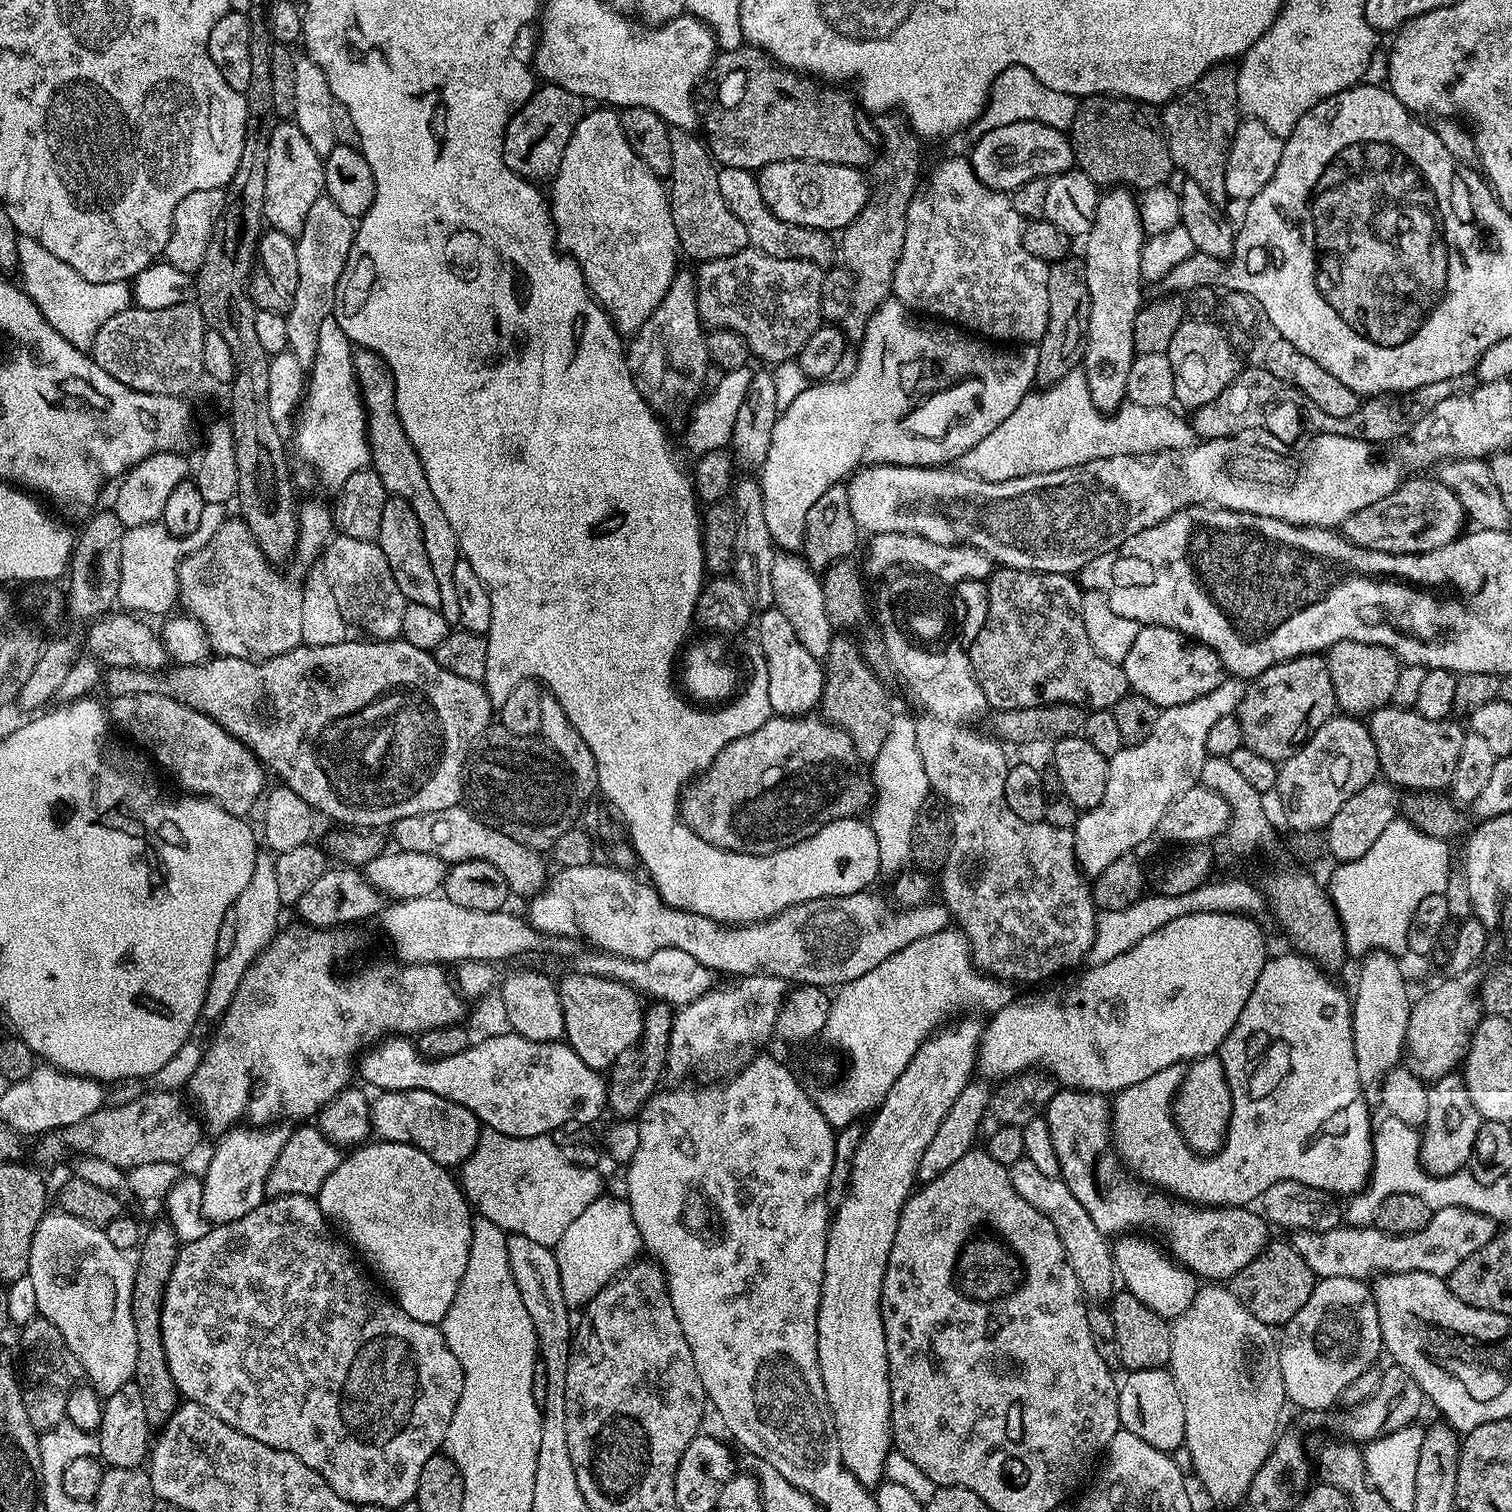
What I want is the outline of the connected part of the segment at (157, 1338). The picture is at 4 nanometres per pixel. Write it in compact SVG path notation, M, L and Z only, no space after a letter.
M160 1218L157 1224L147 1225L134 1263L134 1290L132 1309L134 1310L134 1330L138 1330L138 1362L134 1382L142 1390L142 1402L146 1402L149 1425L160 1426L172 1417L172 1412L181 1403L180 1391L176 1388L170 1366L166 1362L166 1350L162 1346L162 1306L174 1262L181 1250L181 1242L174 1234L167 1219Z

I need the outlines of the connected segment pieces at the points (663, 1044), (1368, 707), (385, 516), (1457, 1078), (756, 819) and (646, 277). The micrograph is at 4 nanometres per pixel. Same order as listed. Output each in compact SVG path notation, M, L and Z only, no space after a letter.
M652 1002L647 1005L644 1013L644 1033L640 1035L640 1042L631 1048L622 1058L612 1065L607 1077L608 1102L607 1111L613 1112L616 1118L639 1117L644 1104L661 1087L660 1075L663 1077L668 1063L668 1043L674 1012L663 1002Z
M1343 640L1327 649L1326 659L1330 682L1334 682L1336 706L1341 713L1364 718L1391 701L1402 661L1393 652L1386 650L1386 646Z
M389 495L382 510L378 543L382 554L386 554L386 562L390 562L390 570L398 582L398 590L402 590L404 599L410 604L439 608L438 582L434 582L434 570L430 570L430 558L426 558L426 546L422 542L422 526L418 526L414 510L402 498Z
M1448 1072L1442 1078L1431 1081L1428 1114L1420 1137L1420 1164L1431 1176L1449 1176L1465 1171L1469 1167L1474 1138L1478 1138L1481 1123L1482 1118L1474 1102L1470 1102L1470 1090L1466 1090L1463 1075Z
M773 714L768 717L763 726L754 730L754 734L746 734L742 738L730 742L720 751L718 758L714 758L714 762L710 762L708 769L700 773L684 789L684 795L680 798L680 819L690 830L694 830L694 834L698 834L698 838L702 838L719 848L725 848L727 852L738 852L742 856L769 856L771 852L777 852L783 848L797 847L806 838L821 835L824 828L832 820L851 820L859 817L861 815L860 811L864 807L865 811L874 800L872 781L865 773L864 776L860 773L860 768L862 768L862 761L856 756L850 738L842 729L834 727L833 724L829 724L827 720L816 714L809 714L803 718Z
M611 106L593 108L596 109L585 111L580 121L572 125L572 137L566 154L562 154L562 166L550 184L550 211L559 251L576 261L589 290L608 311L617 332L635 334L642 322L658 310L674 282L680 239L674 230L665 181L655 176L634 146L630 146L620 112Z

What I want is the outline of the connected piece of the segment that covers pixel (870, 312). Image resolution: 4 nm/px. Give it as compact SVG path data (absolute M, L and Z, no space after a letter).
M893 110L877 113L874 120L877 134L884 136L884 149L877 154L876 161L872 164L866 206L862 206L858 218L854 218L854 222L843 229L839 237L841 240L838 240L839 255L840 252L844 255L843 267L854 277L854 298L842 321L844 337L852 346L858 346L864 341L870 318L874 318L881 304L893 295L894 270L898 266L906 238L908 207L918 194L916 175L920 172L921 137L916 135L901 112Z

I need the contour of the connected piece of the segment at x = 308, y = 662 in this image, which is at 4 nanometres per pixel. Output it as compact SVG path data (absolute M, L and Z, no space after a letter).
M345 638L342 642L338 642L334 646L310 646L309 644L304 644L294 650L290 650L286 654L278 654L269 660L247 660L246 658L238 658L237 656L216 656L215 658L206 660L203 664L176 664L175 666L169 667L167 670L161 670L159 672L147 672L141 668L108 668L106 672L108 677L106 675L103 677L102 684L105 689L108 687L107 695L109 697L146 696L149 694L169 696L171 700L179 700L180 703L186 705L187 708L193 708L194 711L201 712L203 716L210 717L214 723L221 724L235 740L243 742L243 744L248 747L249 752L264 765L265 769L267 769L271 775L273 772L273 774L280 779L277 781L279 781L283 787L294 790L294 794L298 794L298 798L302 798L312 807L313 813L320 815L321 812L322 815L329 816L330 819L337 820L340 824L348 824L344 826L351 826L356 830L380 830L383 824L385 824L385 826L391 826L397 824L402 818L414 818L422 814L430 814L438 810L457 807L457 805L461 803L464 794L466 765L470 759L470 753L476 741L488 731L494 720L494 705L490 702L490 698L486 694L483 683L478 680L471 680L470 678L458 678L458 674L450 674L450 670L446 670L436 661L436 657L433 653L427 652L426 650L418 650L418 646L410 646L410 642L406 642L403 638L397 638L395 640L373 640L371 638L359 638L360 640L352 639L353 638Z

